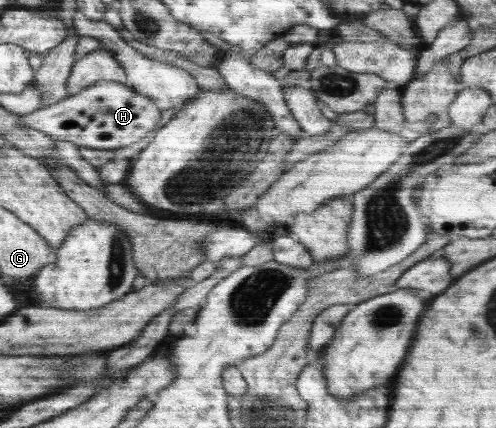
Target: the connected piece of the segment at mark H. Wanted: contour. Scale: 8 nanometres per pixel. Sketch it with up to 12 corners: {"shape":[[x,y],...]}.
{"shape":[[99,82],[18,124],[118,149],[159,129],[151,97]]}

